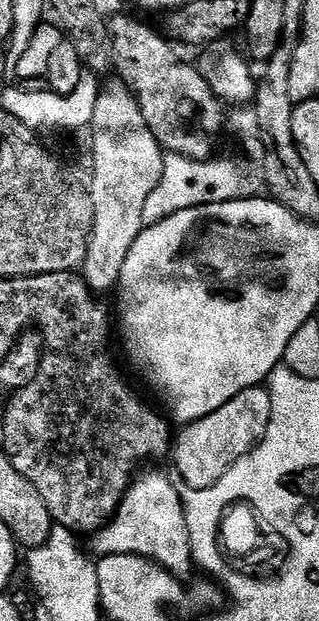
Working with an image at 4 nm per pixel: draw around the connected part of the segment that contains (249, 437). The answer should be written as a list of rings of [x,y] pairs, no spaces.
[[[259,386],[243,389],[243,393],[231,397],[227,405],[215,409],[215,413],[207,413],[207,417],[199,421],[184,424],[171,451],[171,459],[177,462],[177,471],[181,474],[180,482],[196,491],[213,487],[235,461],[248,455],[264,439],[270,421],[271,397],[264,386]]]

